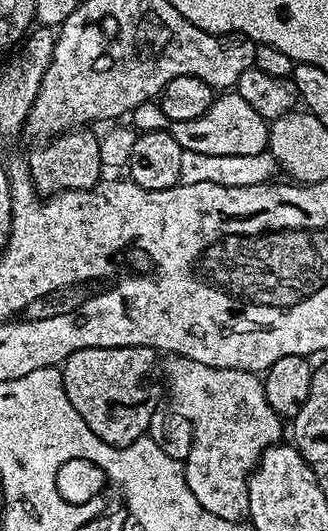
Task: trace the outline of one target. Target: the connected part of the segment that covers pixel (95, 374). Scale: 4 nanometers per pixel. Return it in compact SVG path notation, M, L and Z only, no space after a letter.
M117 346L116 348L80 348L72 352L72 356L60 363L62 371L62 387L72 400L72 408L84 416L84 424L113 446L131 446L137 438L143 437L149 431L150 421L155 410L159 409L158 390L150 383L150 373L155 373L156 351L147 346Z

